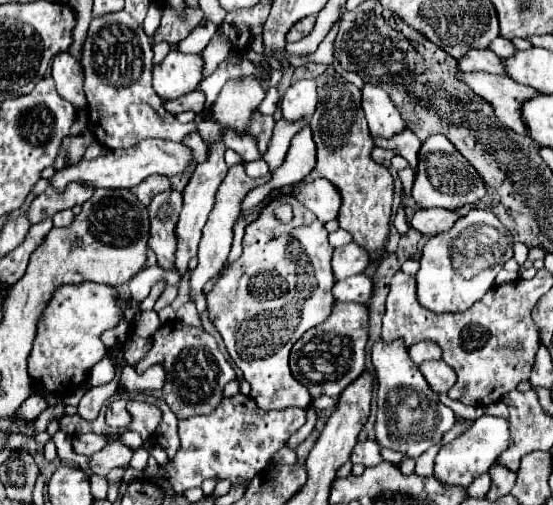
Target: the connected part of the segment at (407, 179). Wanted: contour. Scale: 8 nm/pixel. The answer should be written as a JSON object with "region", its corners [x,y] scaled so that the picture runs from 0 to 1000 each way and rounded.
{"region":[[[741,329],[720,341],[722,352],[729,364],[729,376],[736,390],[743,388],[743,374],[749,360],[749,341]]]}

